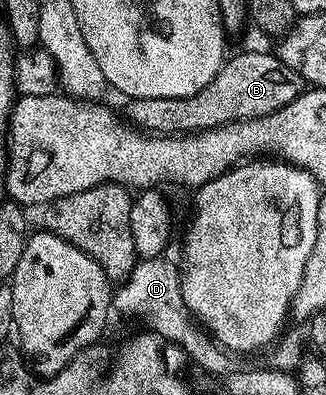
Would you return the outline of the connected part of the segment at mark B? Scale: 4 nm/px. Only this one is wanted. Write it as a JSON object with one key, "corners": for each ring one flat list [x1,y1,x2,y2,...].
{"corners":[[243,51,226,60,222,69,201,89,201,93,193,93,193,97,141,97,132,99,126,105,130,126,153,135,169,135,178,137,181,135,193,135,197,131,208,131,214,127,220,127,226,123,240,123,257,117,265,117,293,101,303,94,305,84,297,71,289,69,280,61,278,54,266,55,263,51]]}

